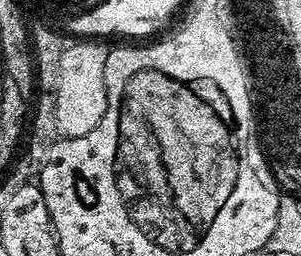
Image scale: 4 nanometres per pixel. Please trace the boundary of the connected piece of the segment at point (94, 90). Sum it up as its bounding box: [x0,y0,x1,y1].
[56,41,108,139]

